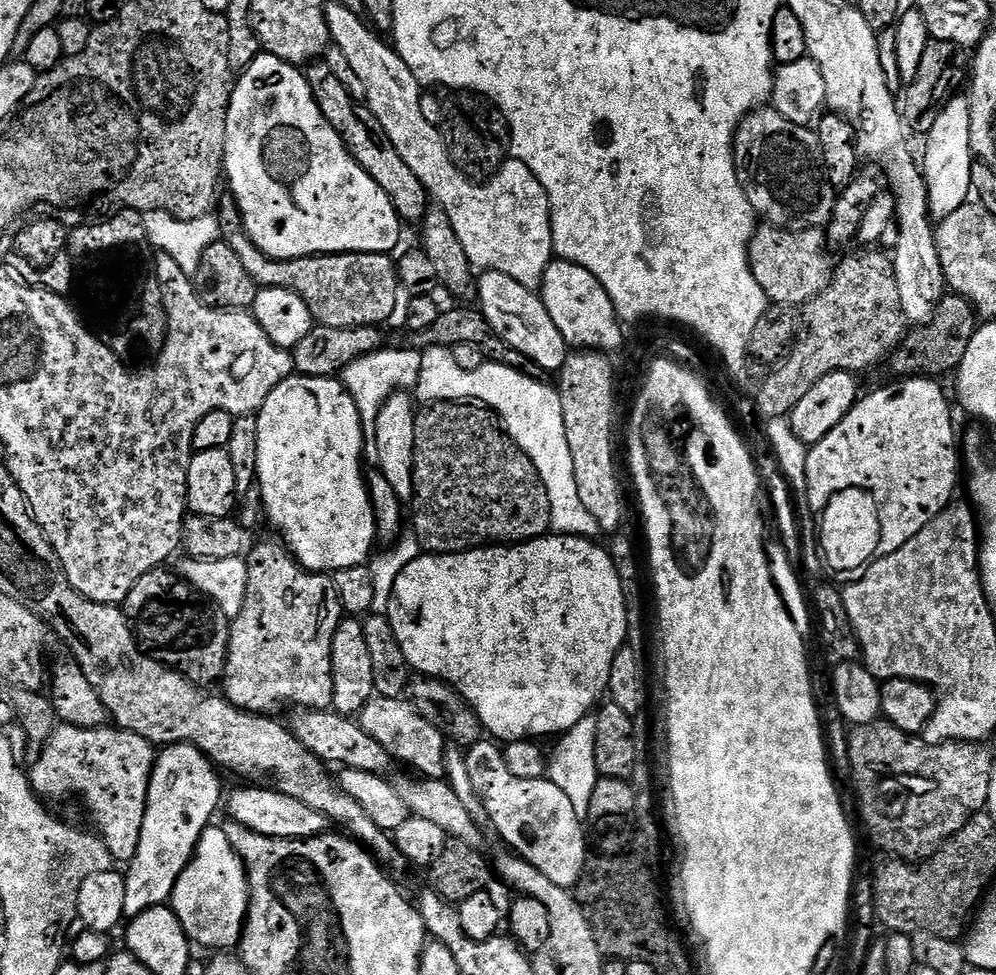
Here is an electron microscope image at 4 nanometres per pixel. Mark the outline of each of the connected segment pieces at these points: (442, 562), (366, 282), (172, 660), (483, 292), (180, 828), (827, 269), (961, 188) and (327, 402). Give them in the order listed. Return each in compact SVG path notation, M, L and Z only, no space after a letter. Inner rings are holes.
M549 534L541 536L539 540L526 540L523 544L511 546L485 546L474 548L470 552L421 554L397 578L387 617L394 626L394 634L402 646L402 654L406 654L409 669L442 680L460 692L484 723L485 733L497 741L504 740L503 742L541 738L540 736L556 738L582 722L582 718L601 703L600 695L604 696L608 692L611 664L628 639L628 607L622 594L620 575L612 561L612 553L607 547L599 548L596 542L582 536Z
M232 198L221 199L218 204L218 219L223 243L238 254L242 266L250 273L250 278L260 288L281 288L294 290L306 306L310 306L311 317L317 325L325 328L374 328L384 323L396 312L396 303L402 297L400 280L396 277L396 266L391 255L382 252L334 252L322 256L303 256L297 260L276 260L267 256L248 236L244 228L244 219Z
M161 566L142 574L124 599L122 611L128 617L128 625L141 652L182 674L190 683L211 689L224 678L230 621L220 607L194 591L175 571L168 570Z
M483 271L477 279L476 298L480 300L479 309L494 332L512 349L542 366L547 373L558 372L568 360L570 349L550 318L539 293L515 282L514 278L506 274Z
M169 744L156 757L152 768L152 777L148 787L148 805L142 822L142 838L138 838L137 853L127 865L124 877L126 900L124 915L133 918L150 910L151 907L167 905L172 899L172 891L182 874L184 867L192 861L196 852L196 843L213 823L212 815L216 807L221 807L220 776L211 760L198 751L192 744Z
M764 222L757 227L756 232L752 235L752 241L748 243L750 270L754 274L754 280L758 282L758 286L762 286L769 302L789 306L804 306L807 305L808 301L814 299L832 279L834 264L833 261L828 261L824 248L826 249L826 244L822 239L821 229L776 228L773 224Z
M956 94L937 111L936 121L926 133L928 145L922 156L922 171L928 187L928 210L933 217L943 218L954 214L962 205L969 203L972 191L972 143L970 142L970 110L968 96Z
M299 374L287 376L281 384L274 386L274 390L270 390L270 398L266 398L266 402L262 402L260 411L255 413L255 418L258 426L258 470L256 471L256 478L258 492L260 488L260 500L264 503L264 512L268 515L269 522L276 527L277 534L281 536L277 537L282 541L284 547L295 556L296 563L317 574L335 574L343 568L365 563L373 555L372 544L377 543L376 519L372 509L372 500L368 496L366 472L360 469L360 459L364 456L366 433L360 421L358 406L354 406L354 398L350 398L350 394L344 388L343 383L336 378L314 378Z

